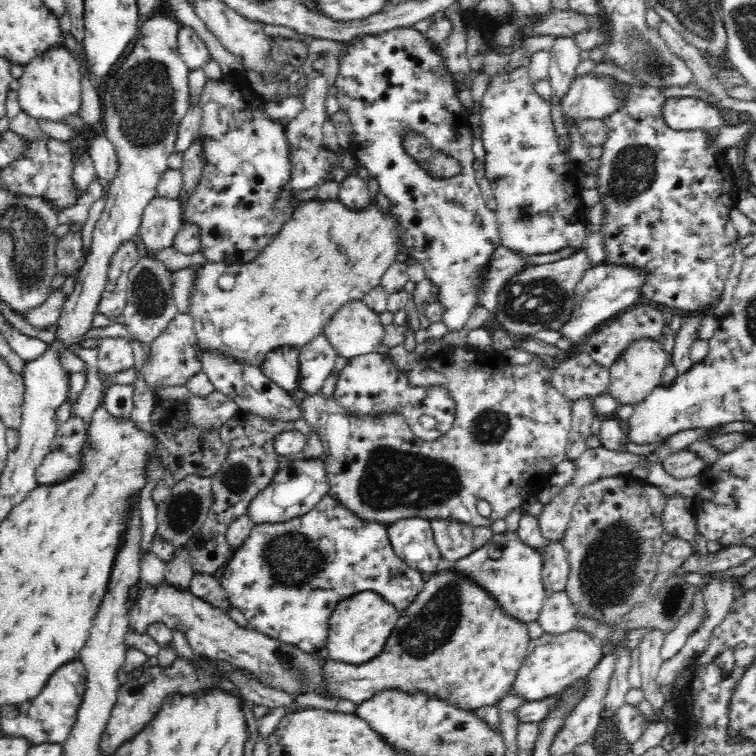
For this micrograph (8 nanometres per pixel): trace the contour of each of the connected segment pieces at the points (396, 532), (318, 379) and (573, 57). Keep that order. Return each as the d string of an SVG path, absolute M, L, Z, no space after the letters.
M418 517L405 518L396 523L387 526L389 541L393 549L397 552L398 558L401 558L410 568L415 568L422 574L434 574L436 568L441 568L444 561L440 554L438 545L433 537L431 521Z
M322 334L313 338L298 351L301 390L307 394L318 393L324 381L334 370L338 351Z
M557 37L550 48L549 84L556 96L563 99L575 78L576 66L581 62L581 48L573 37Z

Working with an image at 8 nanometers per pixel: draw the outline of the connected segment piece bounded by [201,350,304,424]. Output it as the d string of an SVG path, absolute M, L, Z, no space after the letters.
M204 350L201 352L201 361L202 371L207 375L215 390L231 398L239 409L258 415L262 419L278 420L278 422L286 424L292 424L292 422L304 418L304 405L300 403L300 400L294 400L288 394L288 390L280 388L258 367L234 363L230 359L222 358L222 355L209 354Z

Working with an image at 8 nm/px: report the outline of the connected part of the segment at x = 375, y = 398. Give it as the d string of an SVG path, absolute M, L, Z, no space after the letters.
M376 352L349 359L337 377L333 397L344 408L347 408L353 417L356 413L380 414L380 412L388 412L388 410L397 410L403 414L412 432L425 441L436 440L453 427L452 424L454 424L457 413L457 403L454 402L453 396L449 392L448 394L427 394L426 386L418 385L415 381L414 385L410 385L413 380L411 375L399 371L386 354Z

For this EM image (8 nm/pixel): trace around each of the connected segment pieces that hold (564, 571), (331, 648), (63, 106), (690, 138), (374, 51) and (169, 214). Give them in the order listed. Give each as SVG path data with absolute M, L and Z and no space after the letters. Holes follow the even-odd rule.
M549 541L546 545L541 575L547 595L565 590L569 577L569 564L561 542Z
M364 591L341 600L329 618L329 637L326 644L330 661L350 665L362 665L382 654L389 643L397 620L398 611L382 596Z
M68 46L62 48L52 48L46 52L40 52L38 56L34 56L32 60L28 60L23 65L24 73L19 78L20 88L17 90L17 97L19 98L19 106L21 110L35 118L35 119L49 119L50 121L63 122L69 116L79 114L81 112L81 73L79 71L80 65L78 59Z
M610 82L611 94L618 99L618 108L610 113L610 116L604 116L602 121L606 125L606 138L600 147L602 147L602 156L600 156L600 168L596 176L596 188L604 203L604 219L601 222L602 234L604 234L604 250L606 250L606 258L604 264L622 265L630 267L630 270L638 271L643 276L643 282L638 286L639 296L644 296L662 306L673 308L679 313L692 314L704 306L717 303L716 298L720 298L724 290L724 282L728 278L728 274L734 262L734 246L726 236L726 224L730 219L730 211L737 208L737 196L742 191L738 186L738 178L726 164L724 158L724 149L718 146L712 146L708 140L708 134L704 130L682 130L670 128L665 121L663 108L667 99L664 92L658 91L654 87L640 87L626 84L624 82Z
M398 27L383 33L371 33L350 41L338 41L342 52L338 54L338 76L335 95L340 110L352 123L353 137L349 148L357 165L366 170L380 185L380 193L389 201L389 211L397 220L401 245L410 250L410 257L424 267L425 276L438 292L438 302L443 307L442 323L450 331L462 330L472 310L479 304L476 297L476 280L488 264L491 253L499 247L499 226L495 212L486 205L474 168L471 124L466 110L458 99L458 86L444 58L432 48L425 30ZM406 133L414 133L428 141L432 151L458 160L461 172L454 177L440 179L422 169L422 162L407 153L404 148Z
M156 196L143 216L139 236L148 251L160 251L171 247L176 234L183 228L181 202Z

